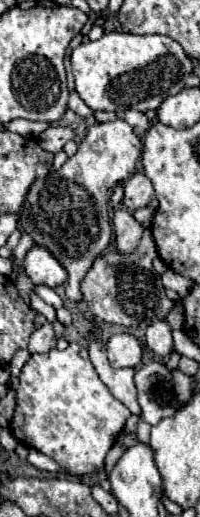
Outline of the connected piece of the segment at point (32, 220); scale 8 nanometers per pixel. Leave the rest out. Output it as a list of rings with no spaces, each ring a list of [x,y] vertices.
[[[116,118],[112,122],[94,124],[88,128],[78,152],[68,158],[60,170],[50,172],[46,178],[38,178],[26,196],[20,214],[22,232],[28,232],[34,244],[46,246],[68,270],[66,296],[72,302],[82,302],[80,280],[90,270],[94,258],[108,246],[112,234],[108,222],[110,190],[134,174],[140,156],[142,142],[126,120]]]

